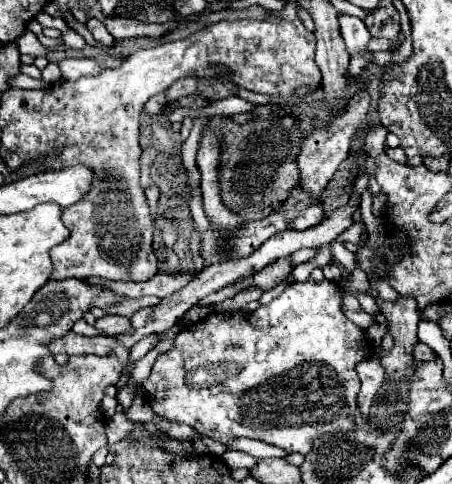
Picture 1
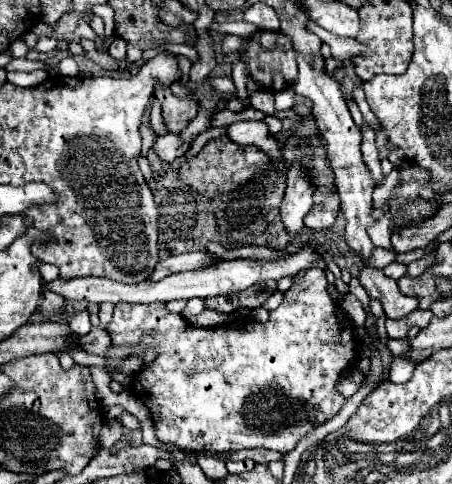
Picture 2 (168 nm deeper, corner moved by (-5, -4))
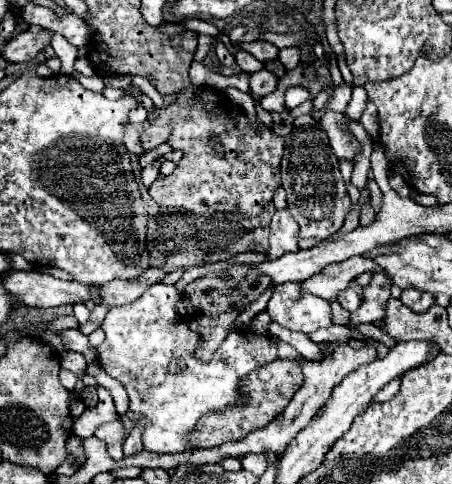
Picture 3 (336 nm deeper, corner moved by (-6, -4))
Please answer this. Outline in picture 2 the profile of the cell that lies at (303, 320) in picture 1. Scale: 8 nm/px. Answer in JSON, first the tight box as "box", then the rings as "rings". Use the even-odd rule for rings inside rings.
{"box":[106,268,358,452],"rings":[[[310,268],[310,272],[306,272],[304,276],[296,276],[292,286],[288,288],[288,292],[284,292],[284,300],[282,304],[270,312],[270,320],[266,324],[254,322],[254,320],[240,320],[234,324],[224,324],[224,326],[216,326],[216,328],[196,328],[192,326],[184,316],[180,314],[172,314],[166,310],[166,304],[156,302],[156,304],[126,304],[120,302],[114,306],[114,316],[110,320],[110,324],[106,326],[106,332],[110,334],[111,343],[114,346],[134,346],[134,354],[142,354],[146,348],[152,348],[156,352],[156,358],[146,364],[134,378],[132,378],[132,392],[136,398],[140,398],[154,420],[156,426],[156,438],[164,444],[174,444],[180,450],[208,450],[208,452],[234,452],[234,450],[242,450],[242,448],[264,448],[264,450],[276,450],[276,452],[290,452],[298,440],[308,434],[312,428],[324,424],[328,418],[332,418],[342,404],[346,402],[346,398],[342,398],[336,392],[336,382],[342,378],[342,374],[348,370],[350,362],[354,362],[356,358],[356,350],[358,350],[358,342],[354,336],[352,328],[346,328],[346,316],[344,312],[332,302],[330,294],[328,294],[328,284],[326,284],[326,276],[322,268]]]}

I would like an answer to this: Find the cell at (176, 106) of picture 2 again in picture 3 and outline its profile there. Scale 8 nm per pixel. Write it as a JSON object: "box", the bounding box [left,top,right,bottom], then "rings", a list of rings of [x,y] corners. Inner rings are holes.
{"box":[141,126,171,150],"rings":[[[149,126],[141,134],[141,146],[145,150],[153,150],[153,148],[161,146],[163,142],[167,142],[169,134],[171,134],[171,126]]]}

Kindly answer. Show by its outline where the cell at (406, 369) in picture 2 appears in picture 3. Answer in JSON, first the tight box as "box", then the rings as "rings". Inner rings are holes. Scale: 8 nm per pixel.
{"box":[375,378,401,402],"rings":[[[401,378],[391,380],[391,382],[375,396],[375,402],[387,402],[387,400],[391,400],[391,398],[399,392],[399,384],[401,384]]]}

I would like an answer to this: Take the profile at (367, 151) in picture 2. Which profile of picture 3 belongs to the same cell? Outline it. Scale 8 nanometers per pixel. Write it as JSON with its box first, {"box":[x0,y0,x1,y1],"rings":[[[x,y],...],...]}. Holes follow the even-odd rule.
{"box":[345,86,367,122],"rings":[[[355,86],[355,88],[353,88],[351,102],[349,102],[347,110],[345,110],[347,118],[349,118],[349,120],[355,120],[355,122],[357,122],[357,120],[361,120],[361,114],[363,114],[365,106],[367,106],[367,94],[365,94],[365,88]]]}

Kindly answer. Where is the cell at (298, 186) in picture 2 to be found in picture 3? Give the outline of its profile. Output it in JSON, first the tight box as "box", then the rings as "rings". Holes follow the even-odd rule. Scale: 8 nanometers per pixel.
{"box":[269,208,299,258],"rings":[[[281,208],[275,210],[273,218],[271,218],[271,234],[269,234],[269,258],[279,258],[285,252],[297,252],[297,236],[299,232],[299,224],[295,222],[295,218],[291,216],[289,208]]]}

